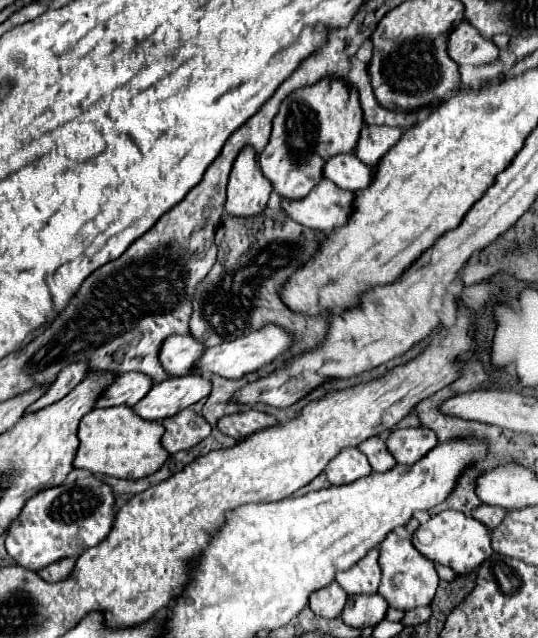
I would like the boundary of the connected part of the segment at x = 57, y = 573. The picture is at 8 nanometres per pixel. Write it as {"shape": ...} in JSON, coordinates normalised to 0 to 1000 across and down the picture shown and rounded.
{"shape":[[[115,875],[115,878],[108,878],[108,881],[100,881],[100,884],[86,887],[86,890],[78,890],[71,897],[71,903],[78,909],[86,909],[86,912],[112,912],[115,906],[123,906],[134,897],[138,881],[141,881],[138,875]]]}

